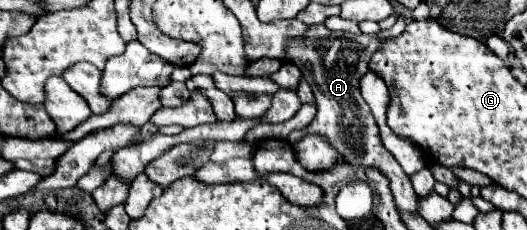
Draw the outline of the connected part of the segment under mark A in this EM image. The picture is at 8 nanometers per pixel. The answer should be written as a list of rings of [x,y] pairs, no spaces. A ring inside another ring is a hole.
[[[325,24],[309,26],[301,40],[287,42],[285,62],[297,64],[301,68],[305,80],[309,82],[315,100],[317,100],[317,116],[305,130],[295,130],[289,134],[291,144],[297,144],[305,134],[325,136],[327,142],[351,164],[377,168],[383,176],[389,178],[391,194],[399,210],[417,212],[417,194],[411,186],[409,176],[401,170],[393,154],[383,146],[379,126],[371,114],[371,108],[361,96],[359,80],[369,70],[369,58],[383,44],[383,40],[375,34],[347,34],[333,32]]]

